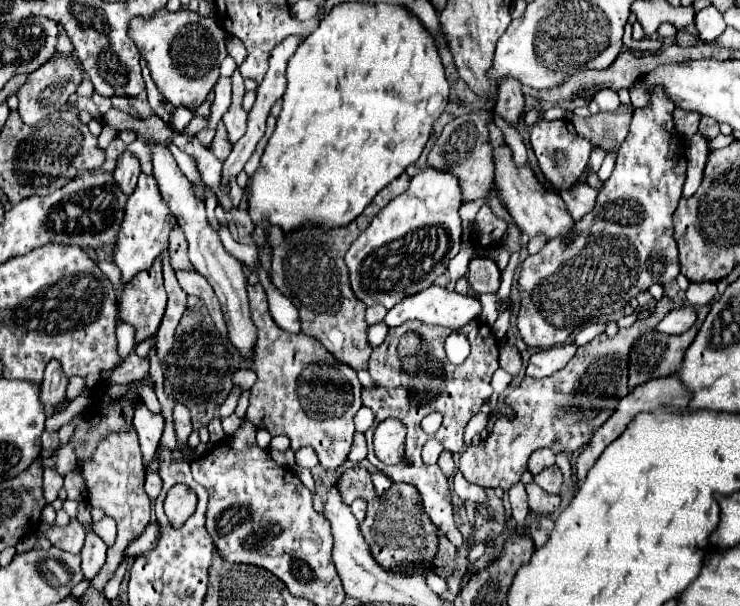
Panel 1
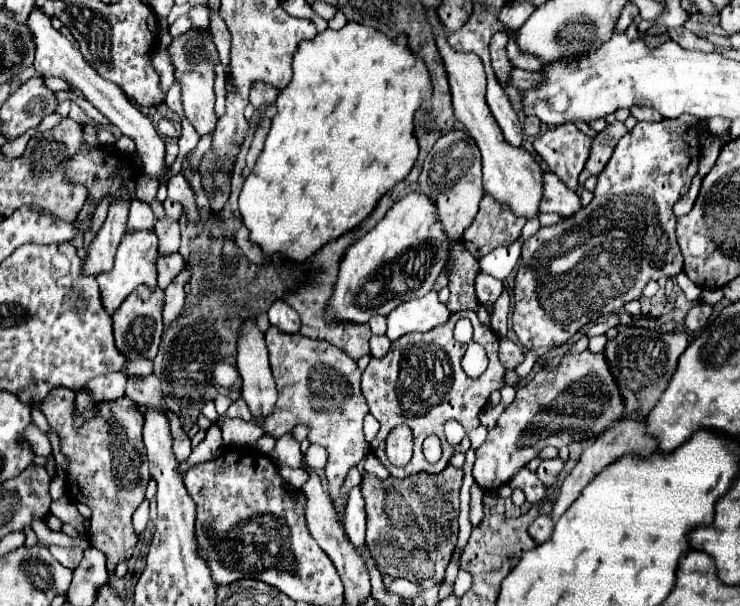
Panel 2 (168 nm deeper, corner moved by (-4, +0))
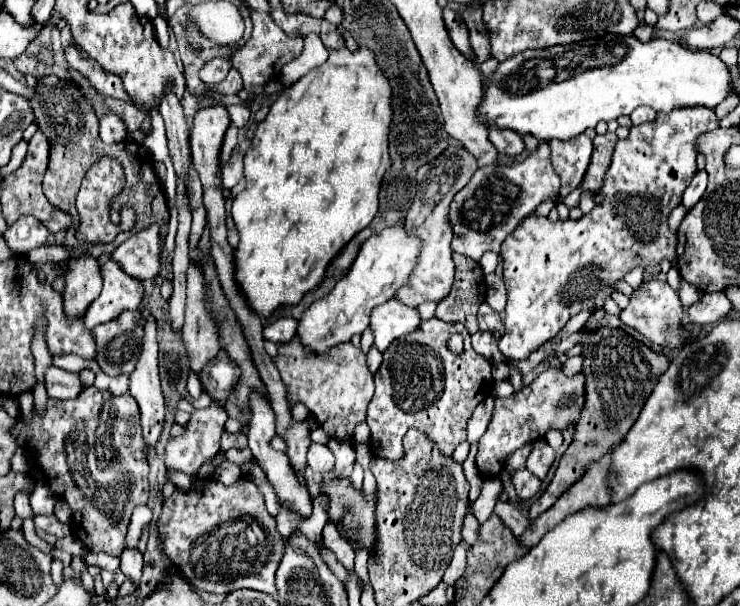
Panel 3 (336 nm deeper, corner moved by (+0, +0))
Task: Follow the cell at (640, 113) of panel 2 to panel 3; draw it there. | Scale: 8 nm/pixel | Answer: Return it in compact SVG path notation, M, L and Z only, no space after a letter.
M637 108L633 114L631 114L631 122L633 126L637 124L643 124L643 122L651 122L657 118L657 112L653 108Z

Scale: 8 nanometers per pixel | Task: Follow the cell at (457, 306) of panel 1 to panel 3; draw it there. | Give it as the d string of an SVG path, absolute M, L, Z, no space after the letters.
M387 300L385 304L377 306L375 312L371 312L371 330L375 334L375 346L385 352L389 344L403 336L411 334L415 328L419 328L421 316L415 306L399 304L399 300Z

